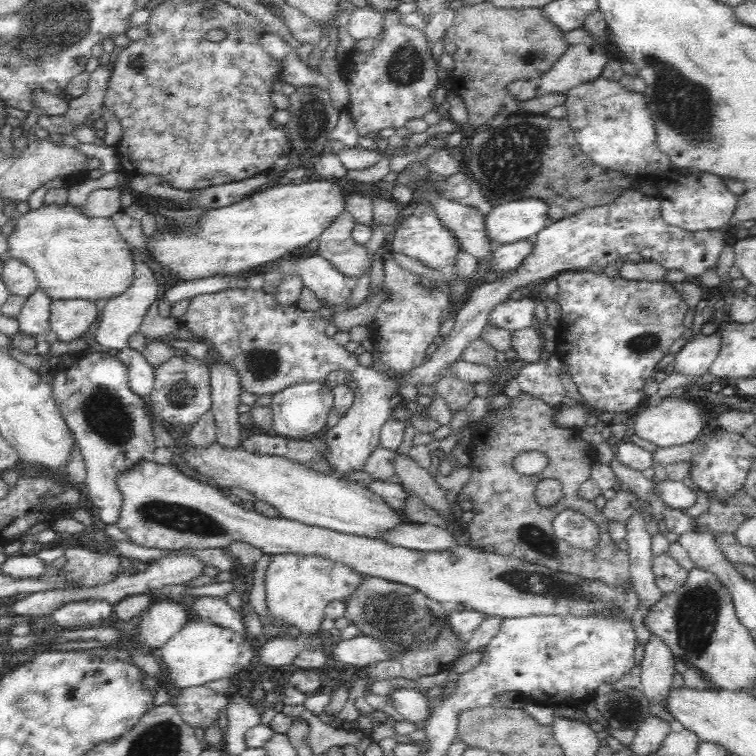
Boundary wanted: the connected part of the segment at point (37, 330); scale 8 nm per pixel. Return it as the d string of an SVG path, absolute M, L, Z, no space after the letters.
M40 288L27 297L27 301L23 304L16 319L22 333L42 337L42 335L50 332L49 322L52 299Z

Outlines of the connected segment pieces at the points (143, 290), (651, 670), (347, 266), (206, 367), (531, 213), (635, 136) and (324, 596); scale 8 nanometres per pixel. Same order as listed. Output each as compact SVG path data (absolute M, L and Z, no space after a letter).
M133 249L133 255L136 265L136 278L132 286L124 294L105 302L105 307L99 312L100 324L98 324L98 330L94 334L93 345L98 349L111 353L120 352L128 347L128 341L130 341L134 334L138 333L148 307L162 298L162 286L155 278L152 269L148 265L144 265L144 261L140 259L136 249Z
M651 635L643 649L639 688L650 703L651 714L669 722L672 716L667 707L667 698L673 688L674 657L666 643L656 635Z
M348 211L341 215L317 238L316 254L332 263L347 279L357 279L366 270L366 247L358 245L351 237L356 221Z
M179 354L154 367L154 385L146 400L151 414L172 430L184 430L211 411L212 384L210 365L190 355Z
M541 198L505 201L485 216L489 237L502 243L535 237L549 223L549 206Z
M600 77L592 82L569 89L566 95L567 115L565 120L569 123L576 143L578 143L578 149L584 152L594 164L605 169L614 169L616 172L635 177L648 174L648 172L656 174L658 189L656 197L660 201L661 215L666 224L690 232L725 230L728 227L737 207L738 196L726 188L726 184L724 184L726 180L722 180L720 176L706 174L706 172L682 172L682 168L673 166L671 158L664 154L664 151L658 150L656 126L652 114L646 106L646 101L643 99L643 94L627 91L620 86L619 82Z
M272 555L265 574L265 600L270 618L281 636L318 634L325 607L333 600L346 600L360 580L360 573L330 559L314 555Z

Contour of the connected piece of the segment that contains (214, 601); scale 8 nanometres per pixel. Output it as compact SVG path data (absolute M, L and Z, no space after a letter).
M200 597L194 602L192 612L200 621L214 623L238 635L246 636L246 626L242 615L233 610L224 599Z

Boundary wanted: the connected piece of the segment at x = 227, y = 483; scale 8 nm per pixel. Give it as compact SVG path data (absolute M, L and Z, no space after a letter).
M212 443L208 448L185 447L182 456L184 460L196 471L202 473L202 479L208 480L215 486L225 490L230 487L244 488L246 492L251 492L262 502L271 504L284 518L291 521L301 522L308 526L319 526L323 529L335 530L342 534L353 534L364 536L374 540L382 539L400 525L408 523L402 511L394 510L386 504L386 501L362 486L360 482L347 482L335 475L328 475L310 470L306 464L293 462L288 458L269 455L257 455L246 451L242 446L239 449L228 449L221 447L218 443Z

